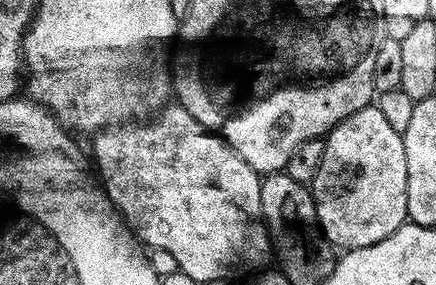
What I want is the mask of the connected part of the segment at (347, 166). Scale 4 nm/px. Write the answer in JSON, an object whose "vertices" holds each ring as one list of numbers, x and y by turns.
{"vertices":[[370,103,366,108,354,111,354,115,350,115,346,119,342,119,342,123,338,123,323,138,324,150,322,151,322,164,318,167,318,171,314,175,314,179,310,183,312,190,312,198,316,204,316,224,319,232,332,245,337,245,337,250,347,251,349,249,357,249,358,247,370,247,374,243,378,243,382,239,386,239,386,235,393,233,397,227,408,221,408,200,406,199,406,151,404,150,404,139,401,133,394,131,394,127,390,127,390,122,382,116,382,111,377,109,375,104]]}

